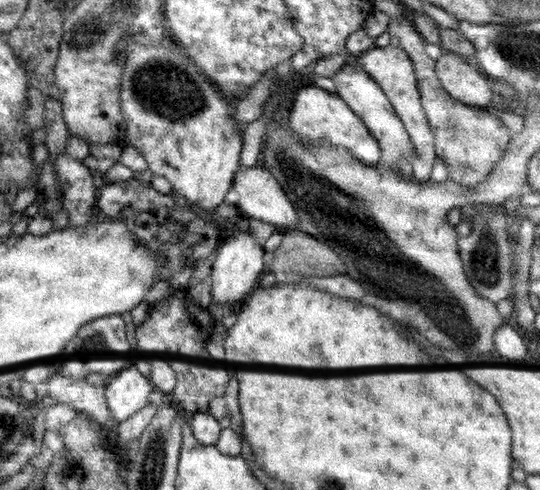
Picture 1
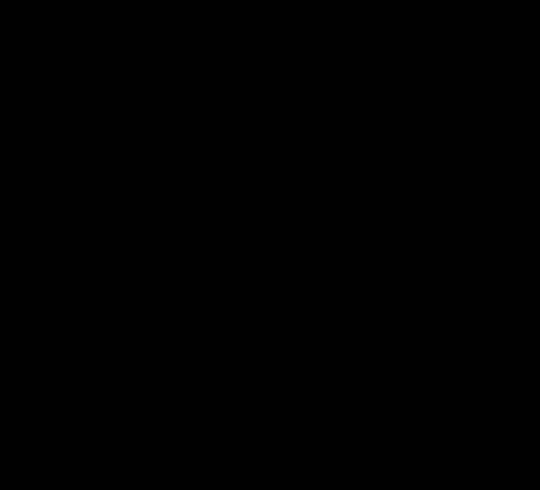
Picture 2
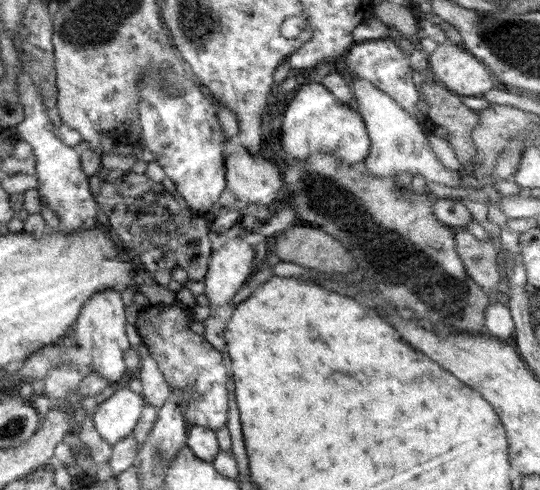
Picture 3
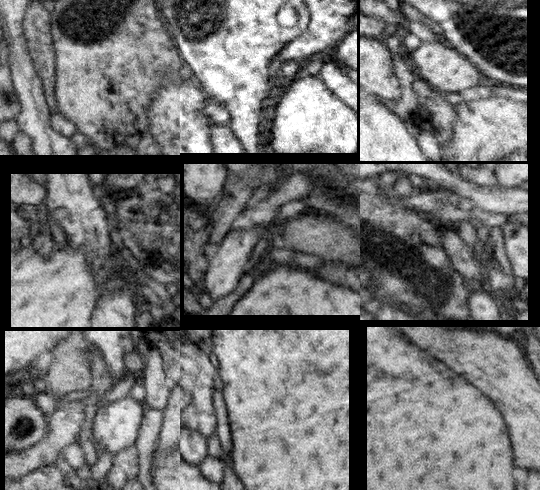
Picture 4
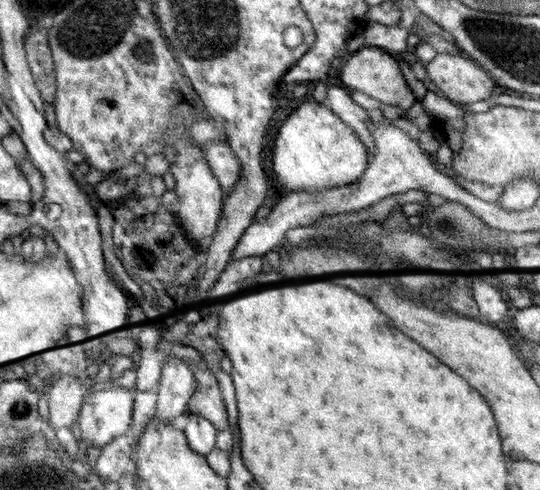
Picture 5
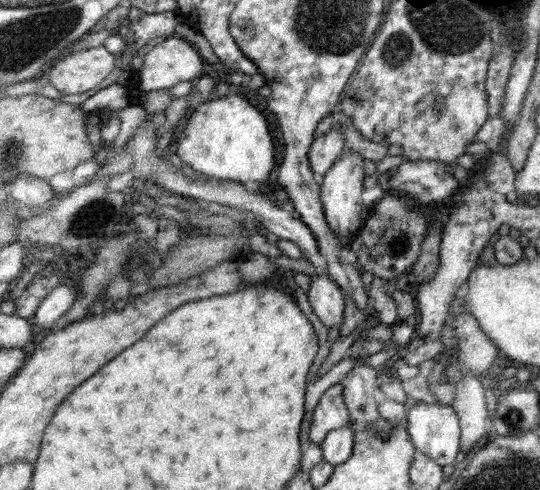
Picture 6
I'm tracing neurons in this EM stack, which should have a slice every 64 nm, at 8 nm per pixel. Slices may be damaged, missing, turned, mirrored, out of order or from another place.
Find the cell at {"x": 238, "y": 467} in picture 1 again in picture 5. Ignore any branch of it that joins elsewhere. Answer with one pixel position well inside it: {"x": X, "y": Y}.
{"x": 170, "y": 478}

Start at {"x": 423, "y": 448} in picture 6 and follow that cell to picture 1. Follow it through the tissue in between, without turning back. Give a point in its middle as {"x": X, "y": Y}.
{"x": 128, "y": 393}

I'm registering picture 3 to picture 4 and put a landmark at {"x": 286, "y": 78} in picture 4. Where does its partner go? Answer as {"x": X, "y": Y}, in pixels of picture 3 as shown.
{"x": 290, "y": 89}

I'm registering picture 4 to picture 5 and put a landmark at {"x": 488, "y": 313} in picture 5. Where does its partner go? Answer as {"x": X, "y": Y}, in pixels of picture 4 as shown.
{"x": 478, "y": 315}

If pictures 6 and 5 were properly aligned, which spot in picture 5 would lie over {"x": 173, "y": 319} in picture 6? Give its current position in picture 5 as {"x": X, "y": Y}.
{"x": 364, "y": 308}

